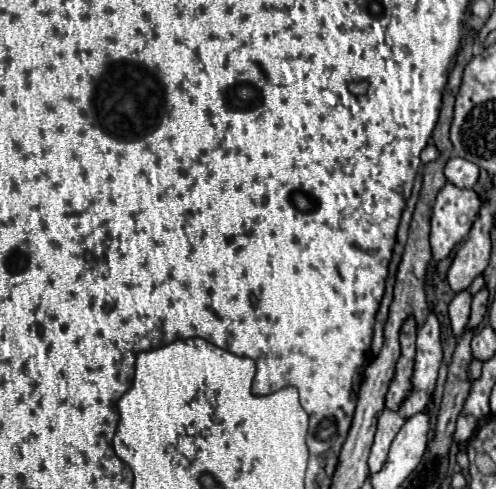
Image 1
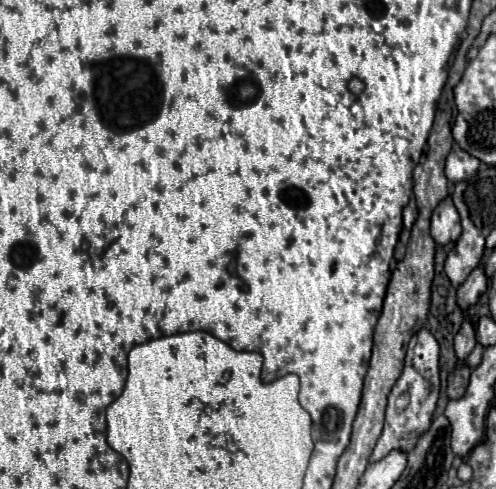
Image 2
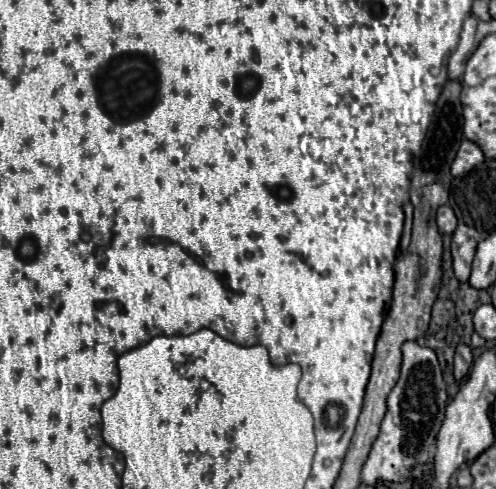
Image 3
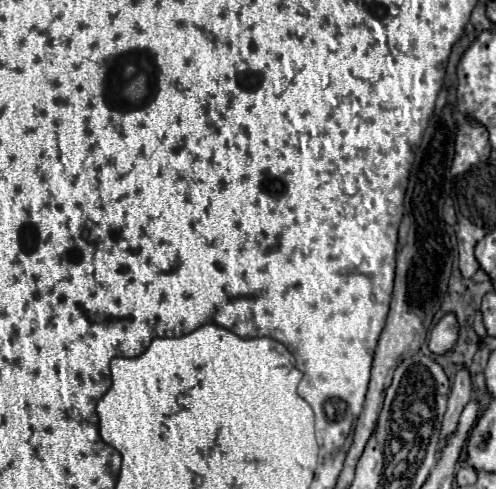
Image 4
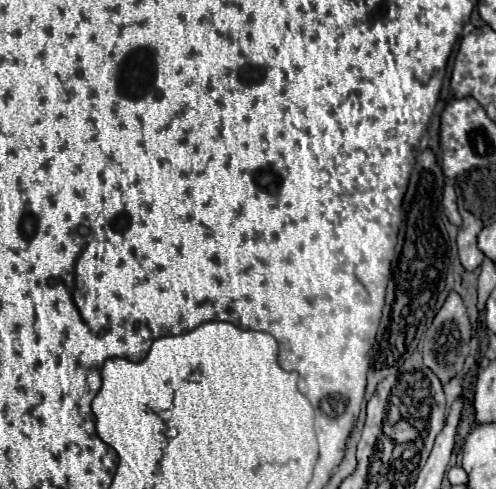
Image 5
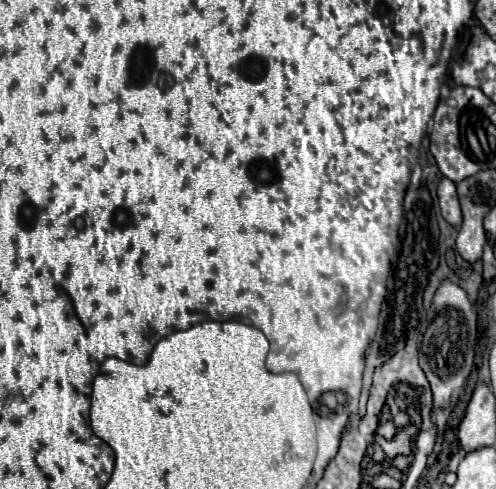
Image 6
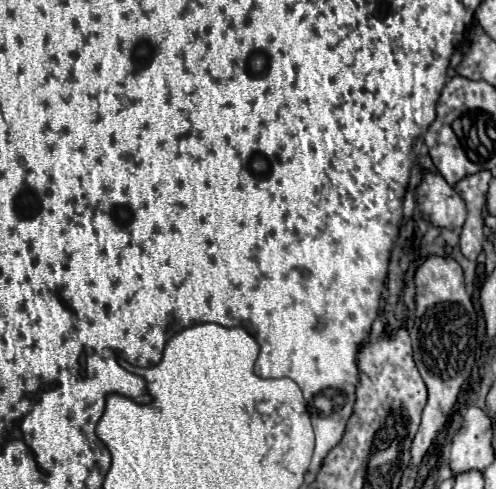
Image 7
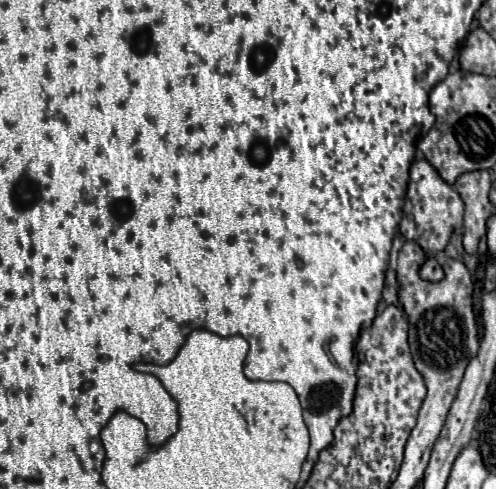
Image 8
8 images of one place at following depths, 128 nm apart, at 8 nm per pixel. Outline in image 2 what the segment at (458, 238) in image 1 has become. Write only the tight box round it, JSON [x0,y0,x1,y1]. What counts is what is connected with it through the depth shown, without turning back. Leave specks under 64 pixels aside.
[430,196,462,244]

